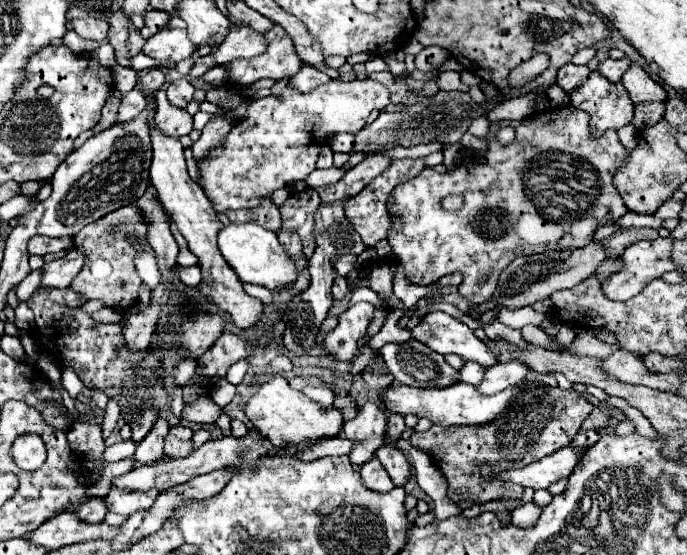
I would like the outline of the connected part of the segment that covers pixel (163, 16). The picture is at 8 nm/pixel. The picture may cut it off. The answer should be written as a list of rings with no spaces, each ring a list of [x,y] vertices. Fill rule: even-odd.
[[[149,10],[149,12],[145,14],[145,26],[139,30],[139,34],[141,34],[143,38],[151,38],[153,34],[157,34],[159,30],[165,28],[165,24],[167,24],[169,18],[171,18],[171,16],[169,16],[167,12]]]

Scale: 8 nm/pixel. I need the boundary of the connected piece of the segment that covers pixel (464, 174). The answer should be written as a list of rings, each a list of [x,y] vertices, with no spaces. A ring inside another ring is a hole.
[[[573,106],[545,110],[545,112],[541,112],[541,114],[533,114],[533,116],[527,116],[525,120],[517,120],[517,122],[509,122],[509,120],[493,122],[491,128],[489,128],[487,164],[477,164],[477,162],[465,160],[465,162],[463,162],[461,166],[457,166],[457,170],[451,172],[451,174],[449,174],[449,172],[437,174],[433,168],[427,166],[419,176],[415,176],[413,180],[409,180],[409,182],[405,182],[405,184],[399,184],[399,186],[393,190],[393,194],[391,194],[391,206],[389,206],[389,202],[387,202],[387,216],[389,216],[389,218],[399,216],[401,222],[403,222],[403,226],[401,226],[401,228],[395,228],[395,222],[391,220],[391,226],[389,226],[389,230],[387,230],[387,240],[389,240],[389,246],[391,246],[391,260],[385,262],[383,258],[379,258],[379,260],[373,260],[373,264],[367,262],[365,268],[359,272],[359,276],[355,278],[355,284],[353,284],[353,286],[355,286],[355,288],[357,288],[357,286],[371,288],[373,292],[379,294],[379,298],[381,298],[385,304],[389,302],[389,306],[393,306],[393,304],[397,304],[397,296],[393,294],[395,264],[403,268],[405,278],[407,278],[411,284],[415,284],[415,286],[429,286],[429,284],[437,282],[439,278],[443,278],[445,274],[451,274],[451,272],[457,272],[457,270],[459,270],[459,272],[463,272],[463,276],[465,276],[465,280],[463,280],[463,284],[461,284],[461,288],[459,288],[459,294],[465,296],[465,298],[467,298],[469,302],[473,302],[473,304],[483,304],[485,300],[489,300],[489,296],[493,294],[493,288],[495,288],[495,286],[491,286],[489,282],[487,282],[487,284],[479,284],[479,280],[481,280],[483,276],[493,276],[493,278],[495,278],[503,268],[507,268],[507,266],[515,260],[515,256],[541,254],[541,252],[547,252],[547,250],[583,248],[585,244],[591,242],[591,238],[593,238],[593,234],[595,234],[595,230],[597,230],[599,226],[613,224],[617,218],[621,218],[621,216],[627,212],[627,208],[625,208],[625,204],[623,204],[623,200],[621,200],[617,188],[613,186],[613,176],[617,174],[617,170],[621,168],[621,164],[627,160],[627,156],[629,156],[629,152],[621,146],[617,132],[605,132],[605,136],[601,136],[601,138],[591,138],[591,132],[589,132],[589,116],[585,116],[585,112],[575,110]],[[505,126],[511,126],[511,128],[515,130],[515,140],[513,140],[511,144],[507,144],[507,146],[503,146],[503,144],[497,140],[499,128],[505,128]],[[447,194],[461,194],[461,196],[465,198],[465,202],[463,202],[463,206],[461,206],[459,212],[445,212],[445,210],[441,210],[441,198],[447,196]]]

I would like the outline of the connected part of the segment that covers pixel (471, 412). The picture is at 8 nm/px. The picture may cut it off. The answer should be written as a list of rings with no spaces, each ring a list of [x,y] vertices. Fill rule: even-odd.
[[[453,384],[447,388],[413,388],[413,386],[387,386],[379,392],[383,406],[389,412],[407,416],[415,414],[417,418],[429,418],[433,424],[439,426],[461,426],[461,424],[487,424],[493,418],[497,418],[505,408],[509,406],[509,400],[521,390],[521,386],[507,388],[503,392],[497,392],[493,396],[481,396],[475,386],[469,384]]]

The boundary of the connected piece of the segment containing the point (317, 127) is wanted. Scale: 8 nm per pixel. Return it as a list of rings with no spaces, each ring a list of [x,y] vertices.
[[[331,80],[311,92],[285,88],[279,96],[269,94],[253,100],[227,138],[197,164],[199,184],[213,202],[215,212],[259,208],[275,190],[305,180],[315,170],[319,152],[329,136],[359,132],[367,116],[387,104],[391,104],[391,92],[373,80]]]

